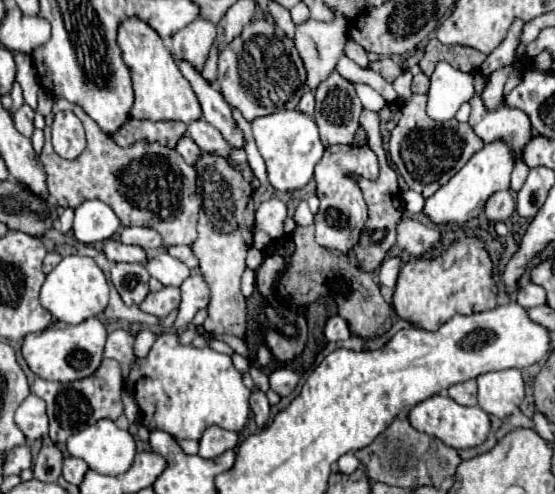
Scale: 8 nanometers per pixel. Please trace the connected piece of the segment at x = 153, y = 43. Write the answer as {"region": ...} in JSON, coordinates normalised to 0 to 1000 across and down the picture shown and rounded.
{"region":[[[234,34],[213,59],[213,91],[220,99],[223,128],[231,132],[238,148],[241,192],[245,192],[245,204],[238,217],[241,241],[328,245],[339,253],[364,237],[364,221],[357,213],[357,200],[350,196],[342,168],[324,148],[303,95],[295,91],[295,83],[285,75],[277,59],[270,59],[259,43]]]}

